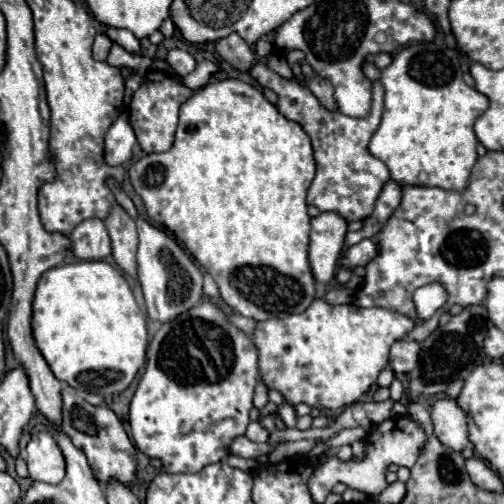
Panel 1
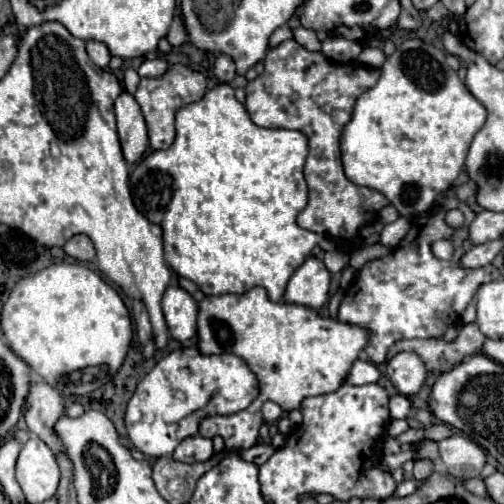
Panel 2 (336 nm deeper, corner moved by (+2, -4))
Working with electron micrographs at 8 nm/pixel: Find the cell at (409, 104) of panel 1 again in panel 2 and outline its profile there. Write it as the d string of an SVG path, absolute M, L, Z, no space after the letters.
M418 38L404 40L384 62L384 76L354 104L350 122L342 128L340 148L346 178L384 194L404 218L416 218L432 210L438 194L448 190L464 168L474 134L486 122L486 108L468 92L458 74L446 64L446 56L434 44Z

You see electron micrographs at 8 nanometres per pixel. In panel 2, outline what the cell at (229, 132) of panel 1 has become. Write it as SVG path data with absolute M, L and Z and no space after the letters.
M218 84L212 90L208 90L204 94L202 100L192 102L184 108L178 110L176 114L176 140L168 150L156 150L152 154L148 154L130 174L132 182L130 182L130 192L132 192L132 200L136 210L146 216L150 222L160 224L164 230L164 258L166 262L174 268L174 272L178 276L190 278L204 294L242 294L254 286L262 286L268 292L268 298L272 302L280 302L286 290L286 284L290 280L290 276L294 274L294 270L304 264L304 260L310 256L312 248L318 244L318 236L310 230L304 230L296 224L296 216L304 210L306 202L308 202L308 188L304 182L304 162L308 156L308 142L306 136L298 130L284 130L284 128L260 128L254 126L254 122L250 120L246 108L236 100L234 96L234 88L228 84Z

